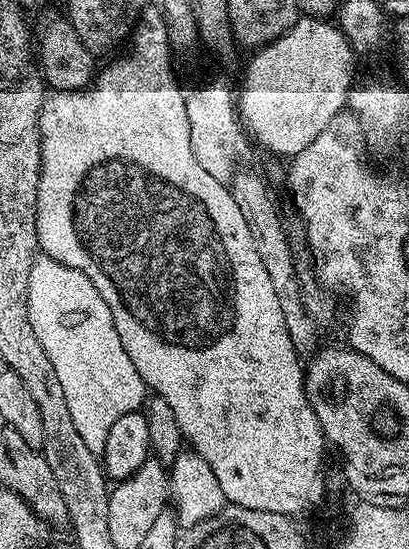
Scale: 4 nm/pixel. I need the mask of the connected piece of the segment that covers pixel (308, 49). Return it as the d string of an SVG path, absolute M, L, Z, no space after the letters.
M301 16L282 37L253 54L240 90L238 86L238 117L243 129L272 154L302 152L348 106L357 61L352 43L335 21Z

